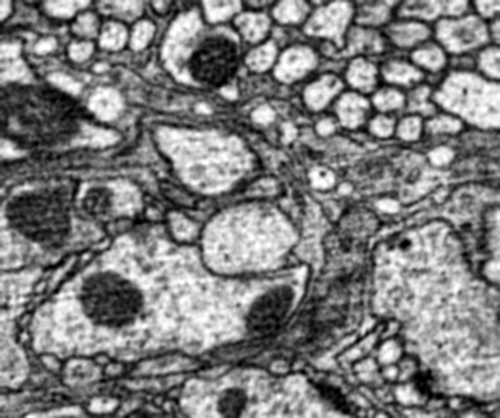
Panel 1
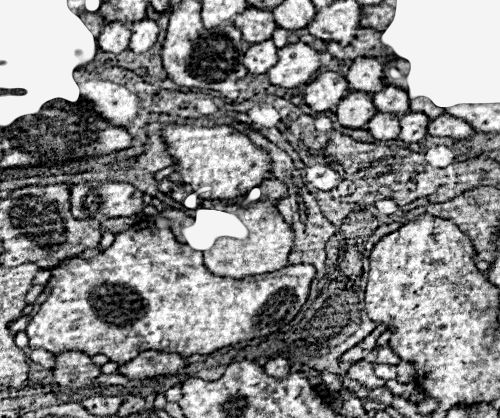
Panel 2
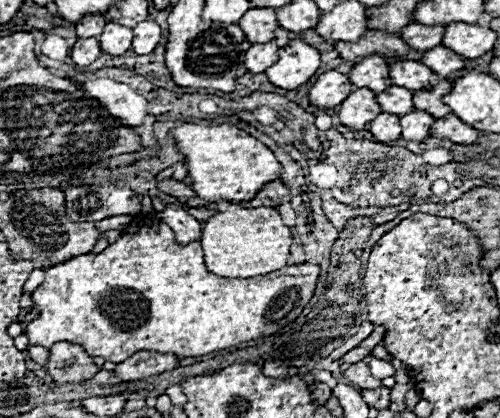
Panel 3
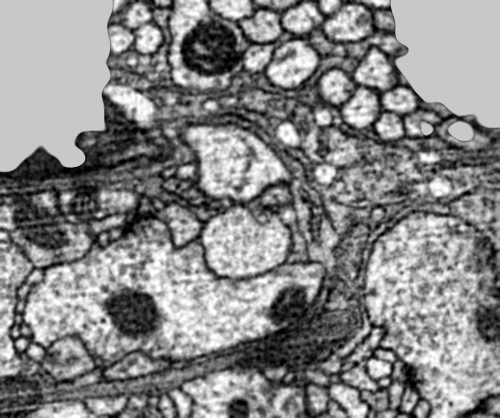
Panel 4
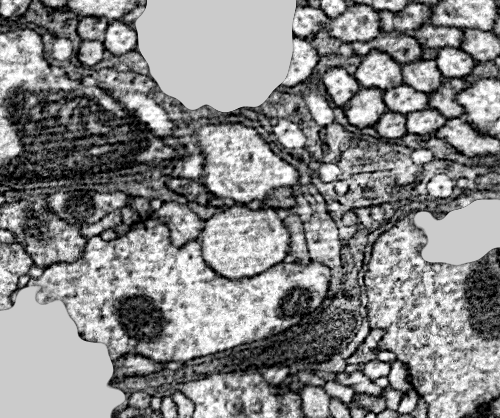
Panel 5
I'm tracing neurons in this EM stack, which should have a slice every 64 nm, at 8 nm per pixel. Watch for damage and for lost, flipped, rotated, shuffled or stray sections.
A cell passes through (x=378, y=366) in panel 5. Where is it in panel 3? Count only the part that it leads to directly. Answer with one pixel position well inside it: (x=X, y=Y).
(x=382, y=370)

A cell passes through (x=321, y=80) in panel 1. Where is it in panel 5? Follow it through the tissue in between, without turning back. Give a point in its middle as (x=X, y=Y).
(x=341, y=87)

